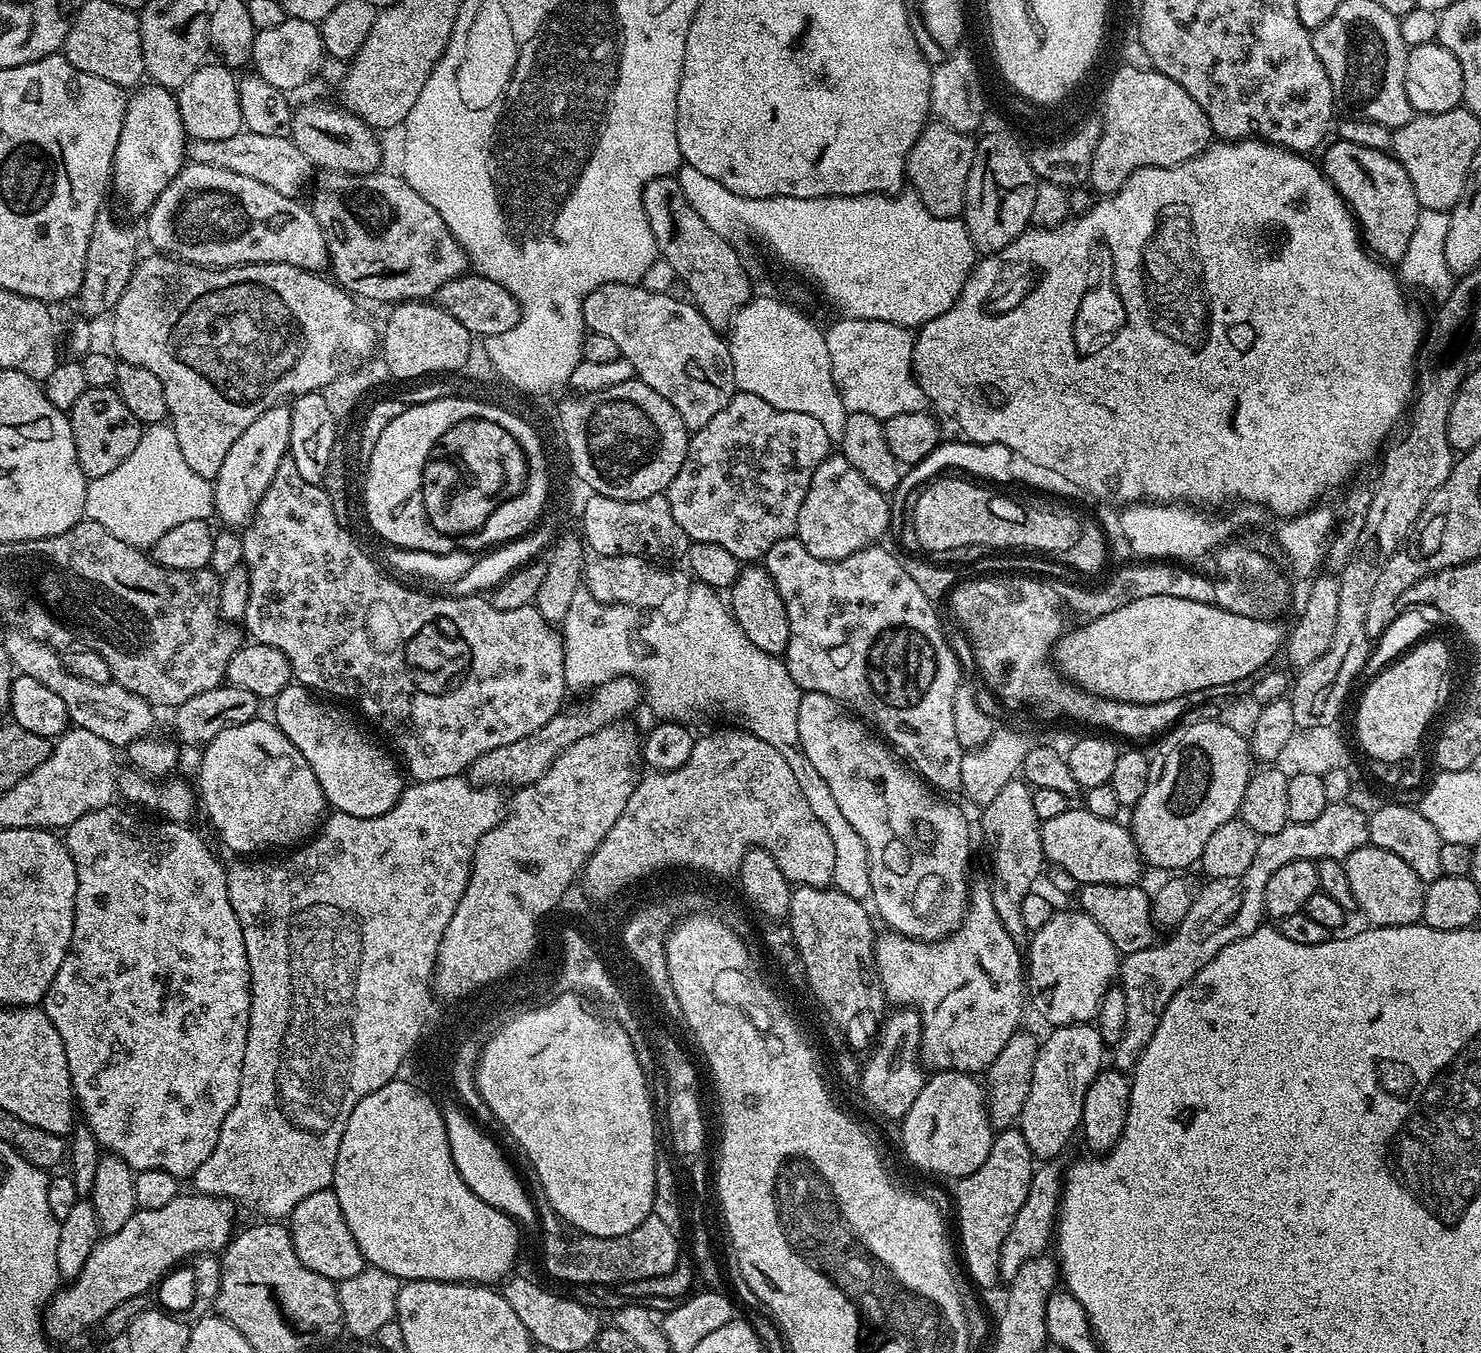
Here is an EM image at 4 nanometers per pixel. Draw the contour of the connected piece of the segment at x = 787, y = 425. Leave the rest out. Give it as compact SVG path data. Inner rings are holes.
M738 390L732 395L730 402L726 402L726 406L722 406L722 410L718 410L718 414L714 414L714 418L710 418L710 422L706 422L706 426L691 433L686 458L682 462L682 470L678 470L678 474L674 474L674 482L670 482L666 493L670 502L670 514L674 514L674 522L678 522L678 526L682 526L682 530L686 530L689 541L714 542L714 546L723 546L724 549L730 550L730 554L734 554L734 558L738 558L741 562L763 561L770 546L774 546L774 542L787 536L795 536L798 510L802 510L802 498L806 498L806 490L810 490L810 478L814 478L814 470L818 470L818 466L822 466L822 462L830 455L833 448L834 441L826 434L826 430L823 428L822 422L818 422L818 418L810 418L810 414L794 414L794 410L778 410L774 406L770 406L770 402L758 398L758 394Z

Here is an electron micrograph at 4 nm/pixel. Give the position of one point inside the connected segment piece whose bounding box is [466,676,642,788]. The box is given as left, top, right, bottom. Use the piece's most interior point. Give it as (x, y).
(523, 762)

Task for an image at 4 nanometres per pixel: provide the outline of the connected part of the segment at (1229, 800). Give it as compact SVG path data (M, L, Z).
M1219 720L1190 725L1183 731L1180 741L1169 750L1164 765L1158 768L1154 779L1146 786L1146 794L1142 794L1140 801L1131 809L1130 831L1136 839L1140 859L1145 865L1153 864L1156 868L1191 869L1191 864L1199 861L1206 842L1210 842L1210 834L1214 834L1218 826L1237 819L1242 794L1246 794L1246 786L1254 771L1249 737L1230 730Z

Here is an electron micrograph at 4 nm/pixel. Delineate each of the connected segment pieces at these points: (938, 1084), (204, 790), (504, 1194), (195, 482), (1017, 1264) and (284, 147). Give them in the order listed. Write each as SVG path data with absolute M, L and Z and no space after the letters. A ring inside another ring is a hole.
M933 1071L925 1079L918 1098L914 1098L914 1106L904 1116L900 1132L900 1140L904 1143L904 1156L916 1168L924 1172L933 1172L936 1176L952 1176L959 1178L969 1176L982 1162L986 1162L986 1154L990 1154L994 1129L988 1121L988 1102L986 1088L980 1084L975 1075L967 1072Z
M257 718L230 726L222 730L218 738L203 745L202 752L198 800L213 830L230 851L240 852L236 854L268 854L271 848L291 849L303 845L321 827L326 816L322 786L318 786L318 778L314 778L310 762L298 754L298 746L294 746L294 742L290 742L290 738L286 738L271 719Z
M454 1100L453 1102L443 1101L441 1112L454 1164L458 1167L458 1172L462 1174L466 1184L488 1205L502 1210L503 1213L515 1220L525 1233L534 1231L537 1233L540 1228L540 1213L538 1214L527 1190L504 1158L497 1144L474 1124L476 1122L471 1115Z
M171 423L149 424L141 431L138 446L134 446L122 466L110 470L110 474L102 474L102 478L88 480L84 514L87 519L106 526L114 538L147 549L166 530L182 522L208 520L214 512L213 487L212 480L194 474L186 458L182 458L182 446L178 446Z
M1059 1159L1041 1163L1034 1171L1027 1190L1026 1200L1015 1215L1011 1231L1006 1236L999 1254L999 1274L1003 1283L1009 1284L1027 1260L1043 1253L1050 1244L1058 1214L1060 1197L1063 1195L1064 1166Z
M241 130L234 138L218 138L215 142L189 139L186 144L186 156L191 163L202 166L218 166L222 170L234 170L234 174L246 174L246 178L254 178L254 182L262 182L262 186L270 186L270 190L278 190L278 194L299 197L300 187L313 175L314 166L294 146L289 137L275 137Z

